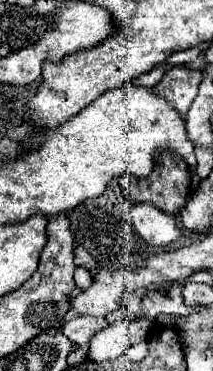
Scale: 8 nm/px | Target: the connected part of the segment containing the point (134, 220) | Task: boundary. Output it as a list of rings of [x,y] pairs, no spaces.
[[[139,204],[128,210],[133,228],[149,246],[169,246],[181,238],[181,230],[171,214],[155,210],[155,206]]]

